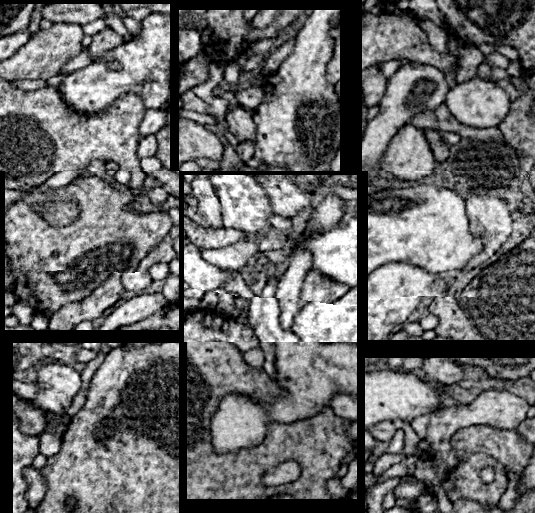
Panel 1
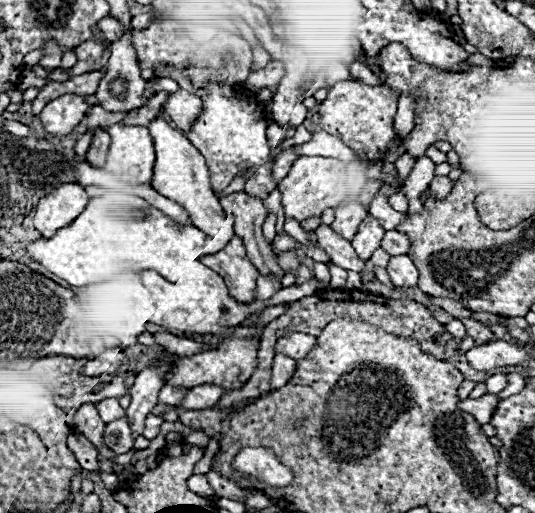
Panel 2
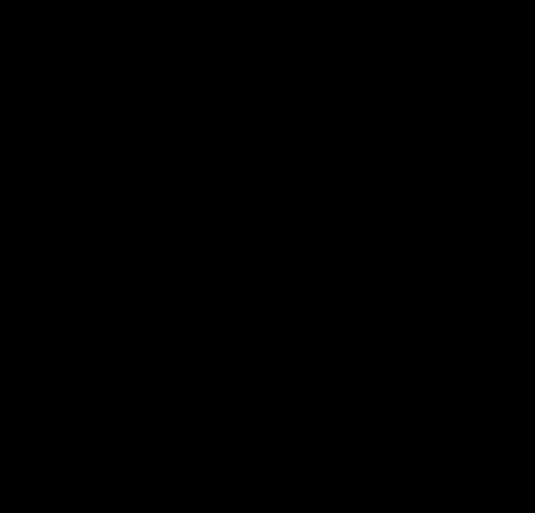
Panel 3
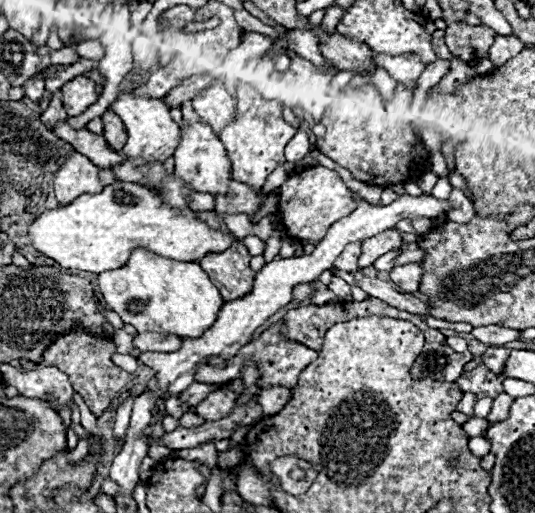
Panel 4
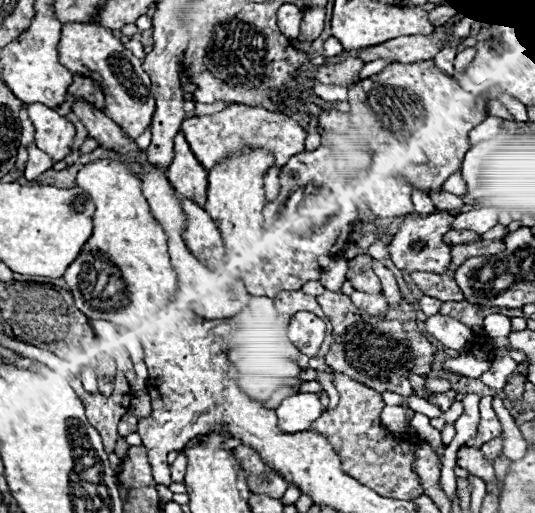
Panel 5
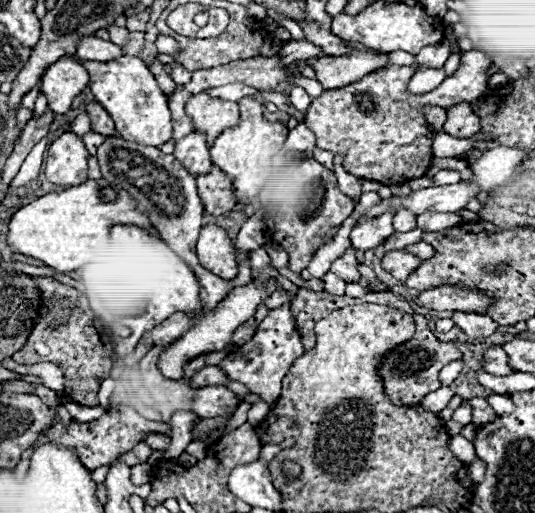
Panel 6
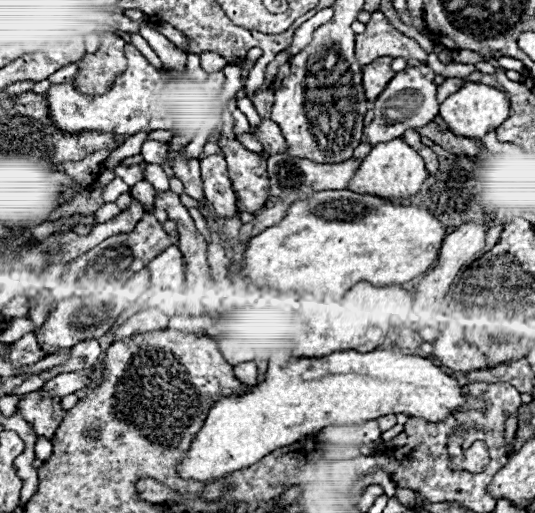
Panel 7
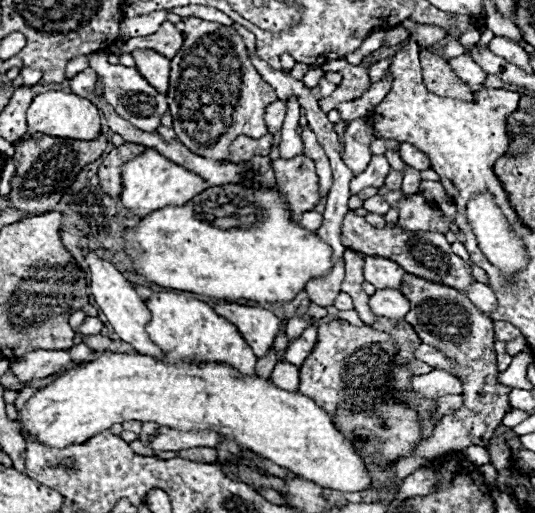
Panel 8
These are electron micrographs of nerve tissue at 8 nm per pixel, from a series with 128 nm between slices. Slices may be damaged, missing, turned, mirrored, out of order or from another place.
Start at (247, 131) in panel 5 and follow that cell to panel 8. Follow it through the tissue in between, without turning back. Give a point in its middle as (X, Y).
(154, 67)

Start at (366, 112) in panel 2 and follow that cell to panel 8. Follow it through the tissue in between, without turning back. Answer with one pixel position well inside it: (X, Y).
(296, 178)

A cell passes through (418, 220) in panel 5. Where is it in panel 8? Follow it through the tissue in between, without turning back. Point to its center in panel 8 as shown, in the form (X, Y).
(389, 304)

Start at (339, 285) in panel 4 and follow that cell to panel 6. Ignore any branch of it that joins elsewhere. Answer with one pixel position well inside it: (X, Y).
(334, 286)

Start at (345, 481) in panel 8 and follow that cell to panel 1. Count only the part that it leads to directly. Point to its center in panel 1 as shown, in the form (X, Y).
(309, 372)

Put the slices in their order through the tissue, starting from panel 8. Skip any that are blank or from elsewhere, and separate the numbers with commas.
8, 7, 1, 2, 4, 6, 5

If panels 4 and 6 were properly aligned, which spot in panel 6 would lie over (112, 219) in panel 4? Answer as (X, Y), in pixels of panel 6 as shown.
(102, 216)

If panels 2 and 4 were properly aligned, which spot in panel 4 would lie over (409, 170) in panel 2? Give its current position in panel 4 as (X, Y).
(410, 186)

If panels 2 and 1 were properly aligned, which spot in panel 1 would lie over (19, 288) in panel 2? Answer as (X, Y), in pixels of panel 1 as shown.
(528, 273)

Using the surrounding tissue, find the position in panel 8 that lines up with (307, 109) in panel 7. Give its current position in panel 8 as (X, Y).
(234, 108)

